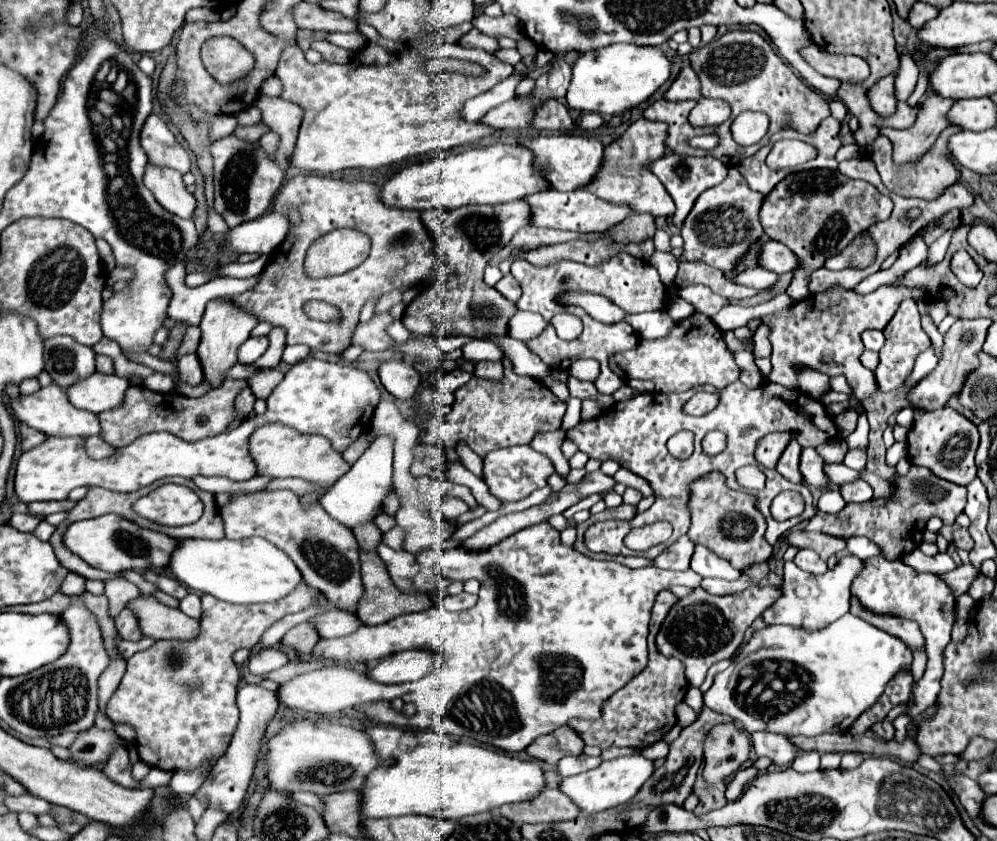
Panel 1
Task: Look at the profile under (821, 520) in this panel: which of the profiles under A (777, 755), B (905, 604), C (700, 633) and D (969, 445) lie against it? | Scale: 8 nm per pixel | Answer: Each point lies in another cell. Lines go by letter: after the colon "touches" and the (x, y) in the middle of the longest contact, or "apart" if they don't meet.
A: apart
B: touches (890, 559)
C: apart
D: touches (938, 475)

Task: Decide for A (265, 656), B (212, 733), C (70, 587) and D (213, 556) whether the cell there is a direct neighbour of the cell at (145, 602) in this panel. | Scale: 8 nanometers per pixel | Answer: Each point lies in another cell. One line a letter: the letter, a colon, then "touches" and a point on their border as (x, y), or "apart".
A: apart
B: touches (183, 640)
C: apart
D: apart

